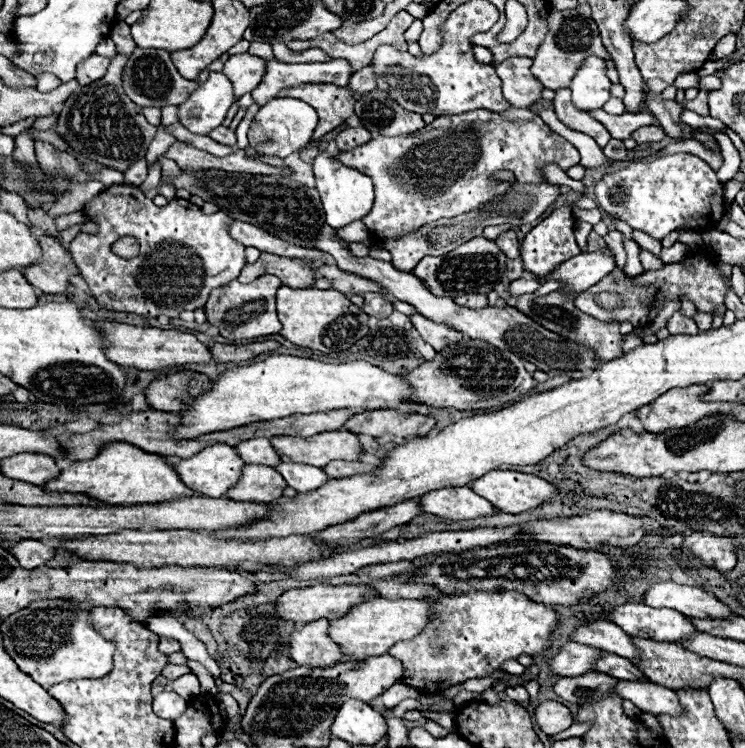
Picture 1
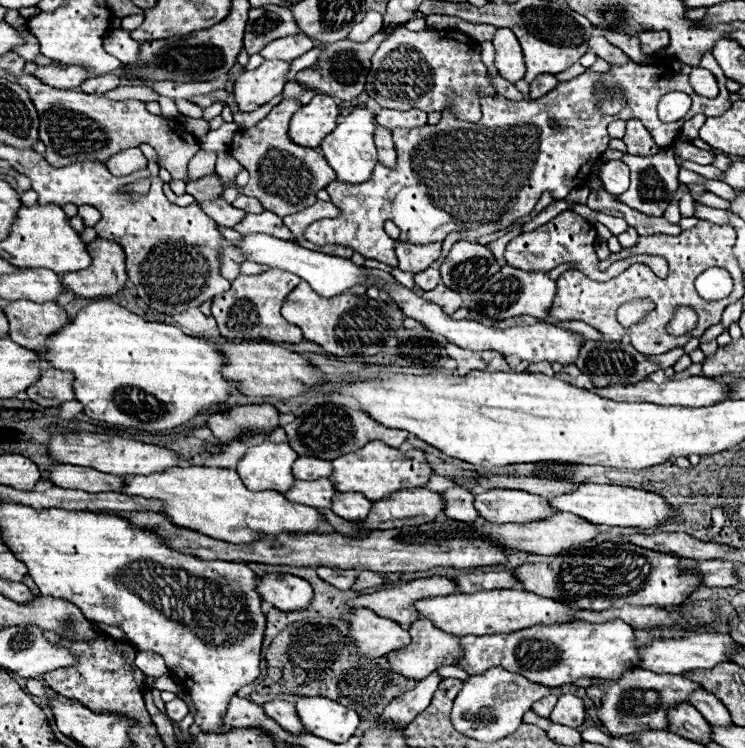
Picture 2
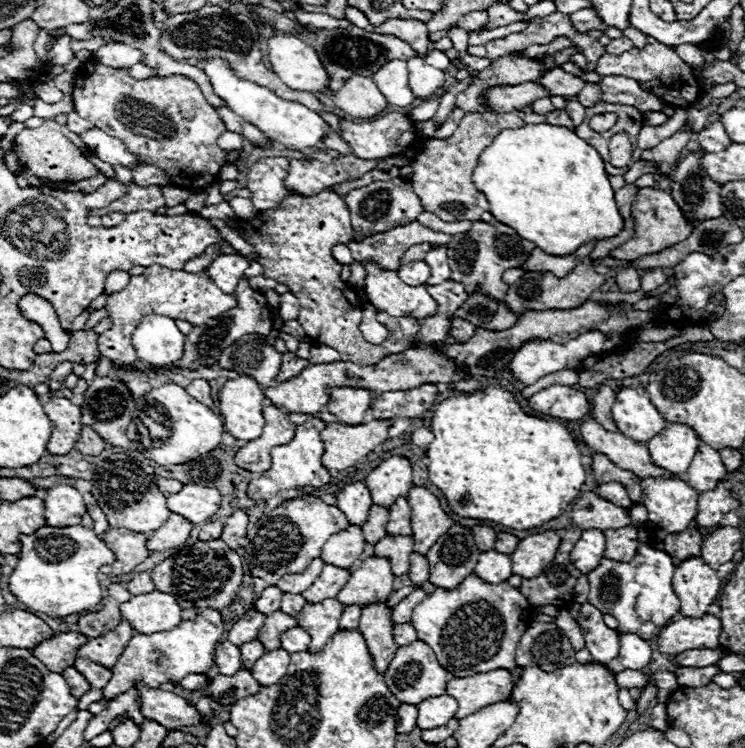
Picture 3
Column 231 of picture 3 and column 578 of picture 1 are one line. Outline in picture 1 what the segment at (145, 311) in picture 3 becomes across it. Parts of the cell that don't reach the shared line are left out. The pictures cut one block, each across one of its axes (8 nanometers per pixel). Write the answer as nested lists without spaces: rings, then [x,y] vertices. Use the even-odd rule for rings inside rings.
[[[696,252],[690,254],[686,260],[682,262],[674,262],[674,264],[664,264],[660,270],[646,270],[638,276],[628,276],[622,268],[614,268],[608,276],[604,276],[598,284],[594,284],[592,288],[588,288],[586,292],[578,294],[574,304],[578,310],[582,310],[584,314],[596,318],[596,320],[604,320],[604,322],[632,322],[636,328],[644,328],[648,324],[654,322],[654,318],[658,316],[658,312],[662,310],[662,306],[670,300],[684,300],[688,298],[700,312],[708,312],[708,314],[724,314],[726,306],[724,306],[724,296],[728,292],[728,278],[722,276],[720,268],[716,264],[712,264],[714,260],[710,258],[710,254],[698,256]],[[598,292],[618,292],[624,298],[624,306],[616,308],[616,310],[602,310],[600,306],[596,306],[594,302],[594,294]]]

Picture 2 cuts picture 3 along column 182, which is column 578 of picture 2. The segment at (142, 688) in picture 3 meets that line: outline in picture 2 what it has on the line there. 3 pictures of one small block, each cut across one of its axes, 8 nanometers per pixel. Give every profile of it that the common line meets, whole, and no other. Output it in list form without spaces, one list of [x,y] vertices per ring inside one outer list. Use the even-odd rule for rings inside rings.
[[[562,694],[558,696],[558,704],[554,706],[550,720],[554,724],[562,724],[562,726],[570,726],[570,728],[578,728],[584,722],[584,704],[580,698],[576,698],[574,694]]]

